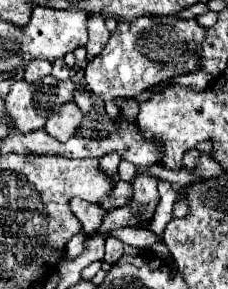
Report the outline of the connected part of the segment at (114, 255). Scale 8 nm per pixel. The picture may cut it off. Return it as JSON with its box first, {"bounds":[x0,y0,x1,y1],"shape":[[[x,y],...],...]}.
{"bounds":[104,237,140,263],"shape":[[[106,237],[104,247],[106,247],[106,253],[104,253],[104,261],[106,263],[116,263],[126,251],[128,253],[140,253],[138,249],[126,249],[124,243],[120,239],[116,239],[116,237]]]}

